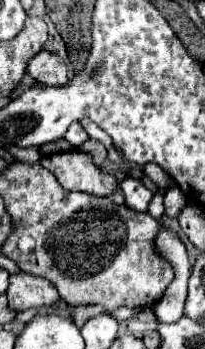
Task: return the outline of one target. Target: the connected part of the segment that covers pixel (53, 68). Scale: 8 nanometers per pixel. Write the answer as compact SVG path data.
M45 49L29 61L27 73L39 83L65 83L67 79L67 67L61 57Z

